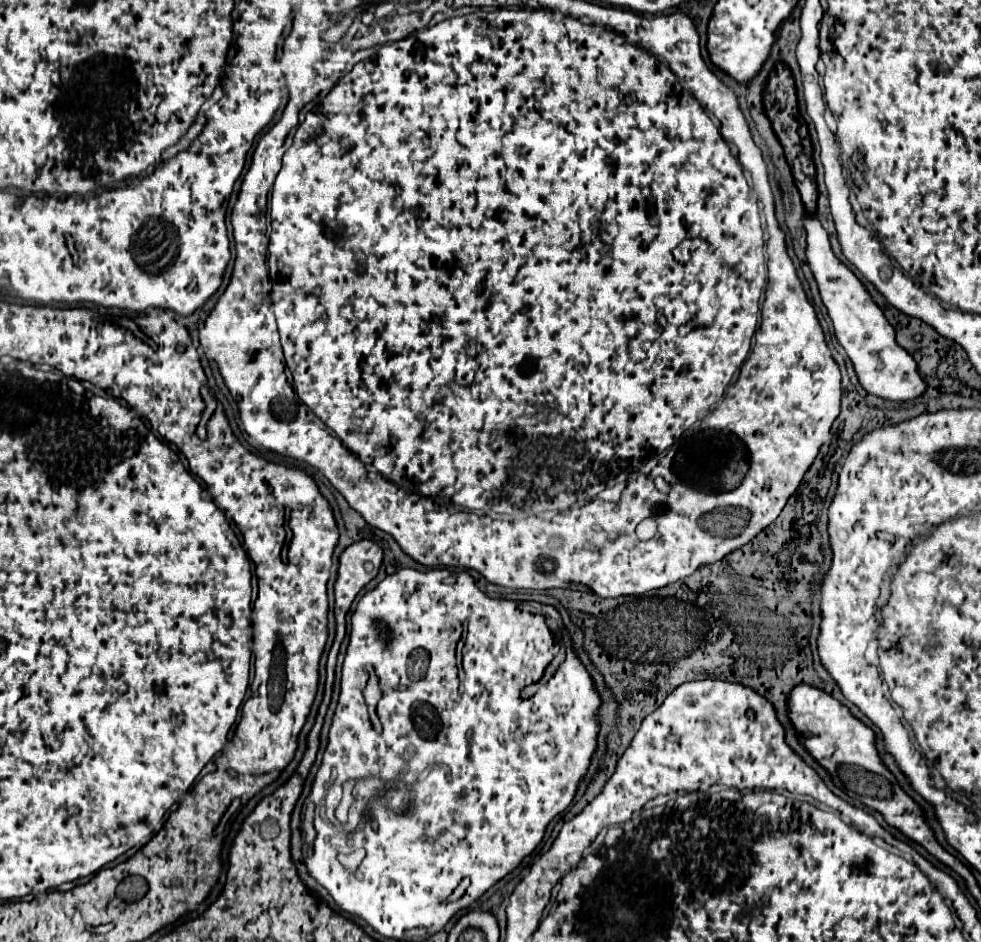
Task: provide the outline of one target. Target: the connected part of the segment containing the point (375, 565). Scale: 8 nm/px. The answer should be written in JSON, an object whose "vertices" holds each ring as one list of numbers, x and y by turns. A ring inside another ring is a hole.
{"vertices":[[359,540,347,546,339,558,339,576,335,580,335,642,341,644,345,638,345,614,359,594,359,590,371,582,381,566,383,552,371,540],[371,562,371,568,365,564]]}

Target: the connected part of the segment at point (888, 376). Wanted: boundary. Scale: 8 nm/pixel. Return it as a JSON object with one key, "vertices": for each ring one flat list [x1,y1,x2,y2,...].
{"vertices":[[807,216,807,260,813,270,813,276,819,284,819,294,823,304,827,306,829,318,835,328,835,336,839,344,845,348,849,360,853,362,859,384,873,396,883,400,907,402,923,396,927,392,927,382,919,374,915,360,905,352,897,340,895,330,883,316,881,308,873,302,869,292,863,288,859,278,833,254,829,236,819,224,817,218]]}

